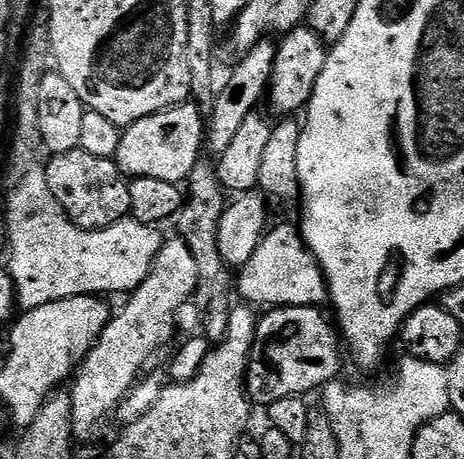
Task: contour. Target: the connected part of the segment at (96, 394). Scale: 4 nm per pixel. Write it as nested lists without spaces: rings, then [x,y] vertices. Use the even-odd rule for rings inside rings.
[[[179,239],[165,240],[152,264],[150,275],[127,298],[124,310],[109,320],[96,346],[88,352],[74,374],[72,394],[72,436],[92,437],[108,416],[115,414],[124,396],[141,380],[148,360],[164,349],[176,333],[176,316],[196,296],[198,266],[190,247]]]

